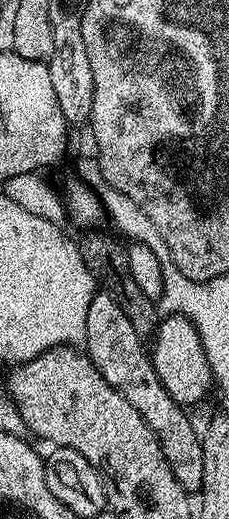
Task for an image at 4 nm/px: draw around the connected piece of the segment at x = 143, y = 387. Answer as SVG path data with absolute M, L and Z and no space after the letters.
M97 292L89 304L89 317L85 319L85 353L91 363L109 380L137 412L153 428L161 448L165 452L165 460L169 460L169 468L173 468L173 476L188 490L198 492L201 488L201 441L200 431L195 430L193 423L187 419L188 412L182 405L171 398L169 392L162 386L161 380L155 371L152 355L148 347L143 347L144 339L129 324L129 316L121 312L121 304L111 294Z

